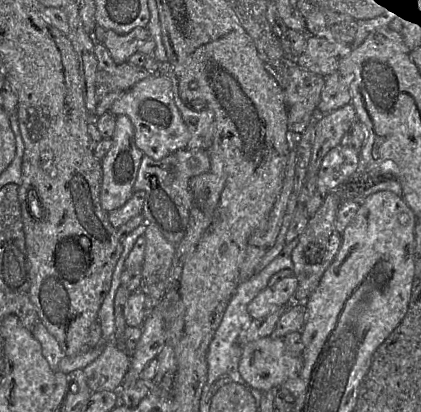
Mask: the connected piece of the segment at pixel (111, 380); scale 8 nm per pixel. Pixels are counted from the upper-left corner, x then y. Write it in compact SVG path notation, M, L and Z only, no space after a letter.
M110 341L101 355L83 369L87 385L93 393L119 392L130 367L130 354Z

